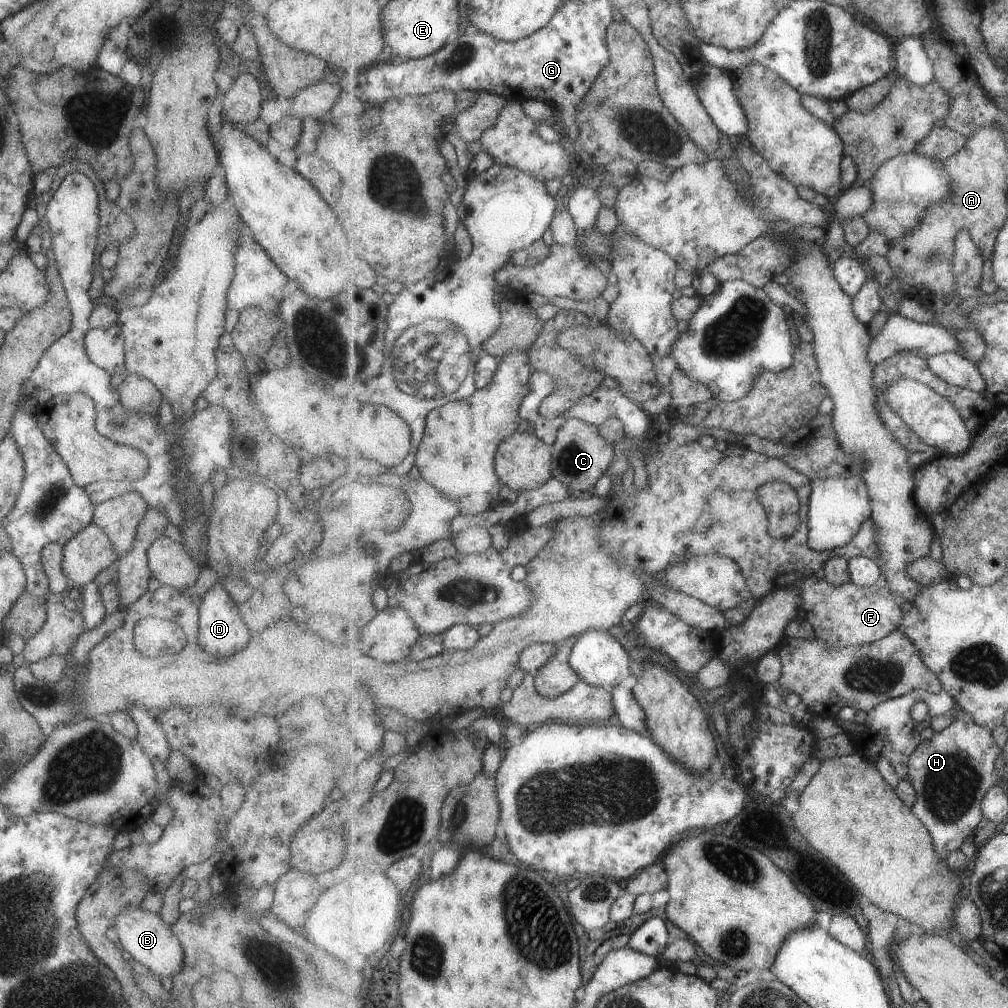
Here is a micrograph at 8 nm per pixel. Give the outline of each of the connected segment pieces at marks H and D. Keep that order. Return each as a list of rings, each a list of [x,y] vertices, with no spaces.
[[[959,711],[957,720],[945,730],[934,732],[931,739],[917,741],[917,750],[910,756],[909,779],[918,792],[918,799],[912,808],[917,818],[927,826],[934,839],[938,855],[947,860],[951,852],[957,852],[967,840],[976,839],[977,826],[983,819],[982,802],[986,794],[1000,783],[1003,775],[997,772],[997,758],[1002,756],[991,730],[981,726],[965,711]]]
[[[219,582],[212,584],[200,599],[197,644],[203,652],[207,652],[214,659],[227,658],[247,646],[250,632],[239,614],[238,605],[225,591],[223,584]]]

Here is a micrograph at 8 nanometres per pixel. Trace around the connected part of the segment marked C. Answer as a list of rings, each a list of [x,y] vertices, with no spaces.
[[[575,417],[564,421],[551,447],[552,476],[565,484],[574,494],[581,496],[593,496],[599,478],[607,473],[607,468],[615,460],[615,448],[610,440],[603,436],[599,427]]]

